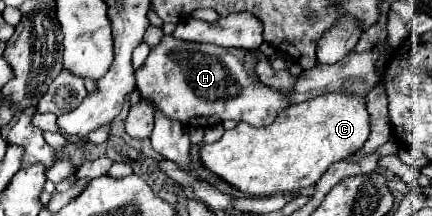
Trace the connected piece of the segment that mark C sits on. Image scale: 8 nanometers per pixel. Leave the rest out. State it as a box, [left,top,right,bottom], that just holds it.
[199,92,369,196]

